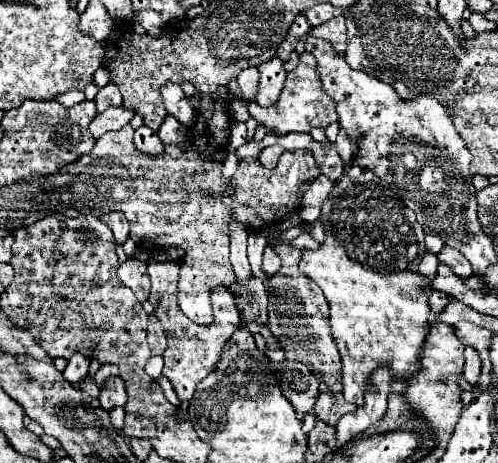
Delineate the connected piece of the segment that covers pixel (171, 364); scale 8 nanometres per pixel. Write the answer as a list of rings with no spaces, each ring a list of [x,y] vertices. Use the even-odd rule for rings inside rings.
[[[166,260],[166,262],[148,262],[148,274],[152,280],[152,292],[150,292],[150,304],[154,306],[154,314],[162,322],[162,328],[166,332],[168,346],[164,350],[164,370],[162,376],[166,376],[180,400],[190,400],[198,382],[204,380],[218,362],[222,344],[232,336],[232,332],[240,326],[240,312],[236,308],[234,294],[228,292],[224,286],[216,286],[210,290],[212,308],[214,308],[214,322],[208,326],[200,326],[192,322],[178,306],[178,280],[180,280],[180,262]]]

